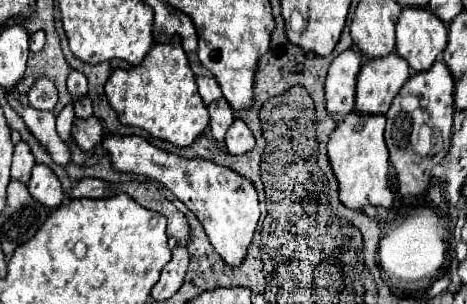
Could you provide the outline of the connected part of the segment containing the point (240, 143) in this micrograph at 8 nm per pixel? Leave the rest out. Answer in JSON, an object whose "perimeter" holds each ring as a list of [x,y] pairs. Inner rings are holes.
{"perimeter":[[[235,119],[231,123],[231,127],[227,129],[227,135],[225,135],[225,145],[227,145],[227,151],[231,155],[239,155],[239,153],[247,153],[255,147],[255,139],[249,131],[249,127],[241,121],[241,119]]]}

